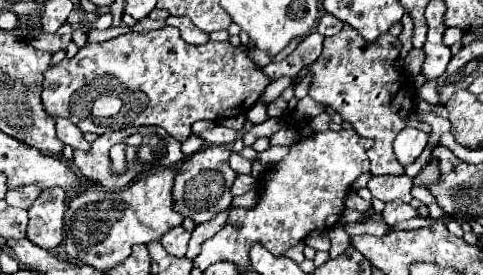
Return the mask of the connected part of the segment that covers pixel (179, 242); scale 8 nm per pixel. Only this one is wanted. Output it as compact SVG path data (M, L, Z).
M174 227L170 229L170 233L166 233L162 237L162 245L164 249L174 255L174 257L184 257L186 255L186 245L188 245L188 239L190 239L190 233L184 231L182 227Z

